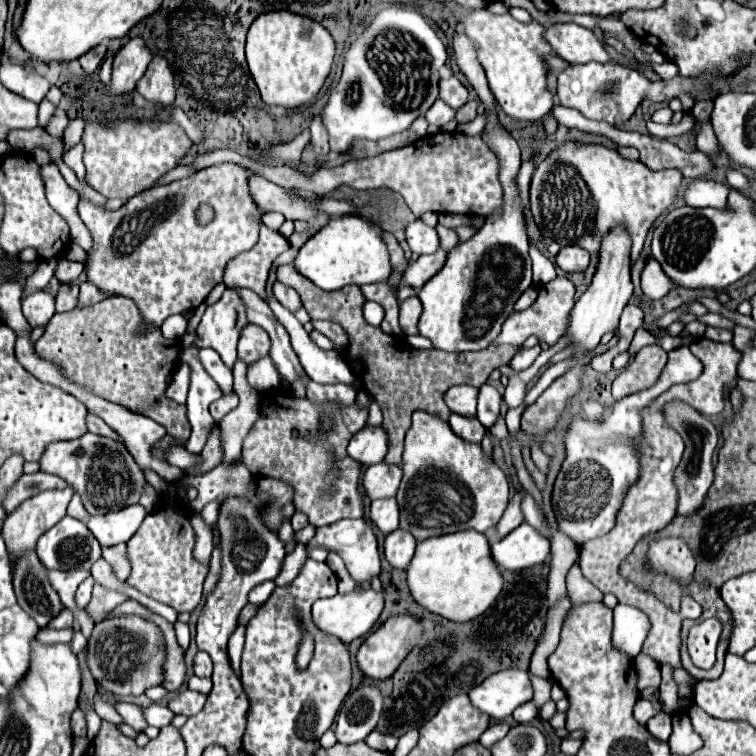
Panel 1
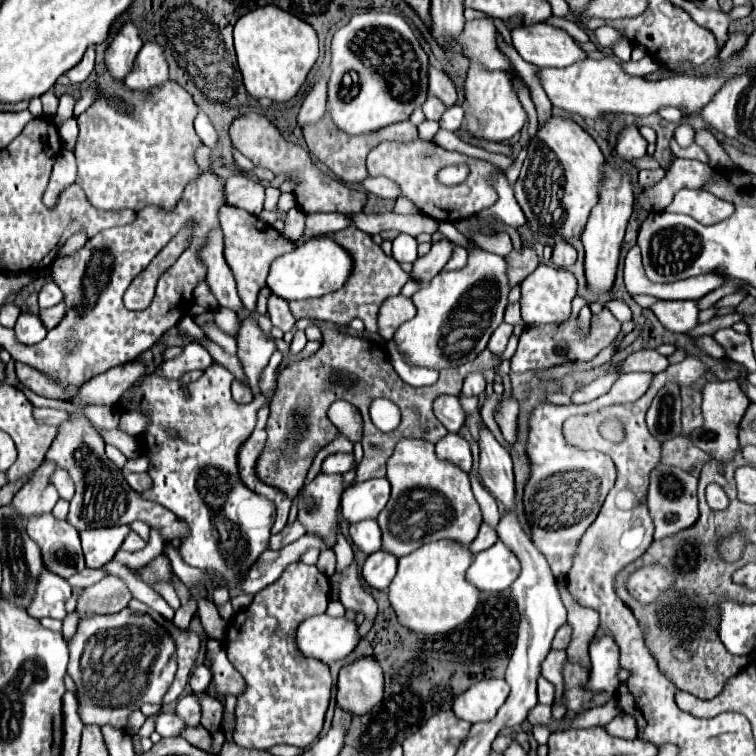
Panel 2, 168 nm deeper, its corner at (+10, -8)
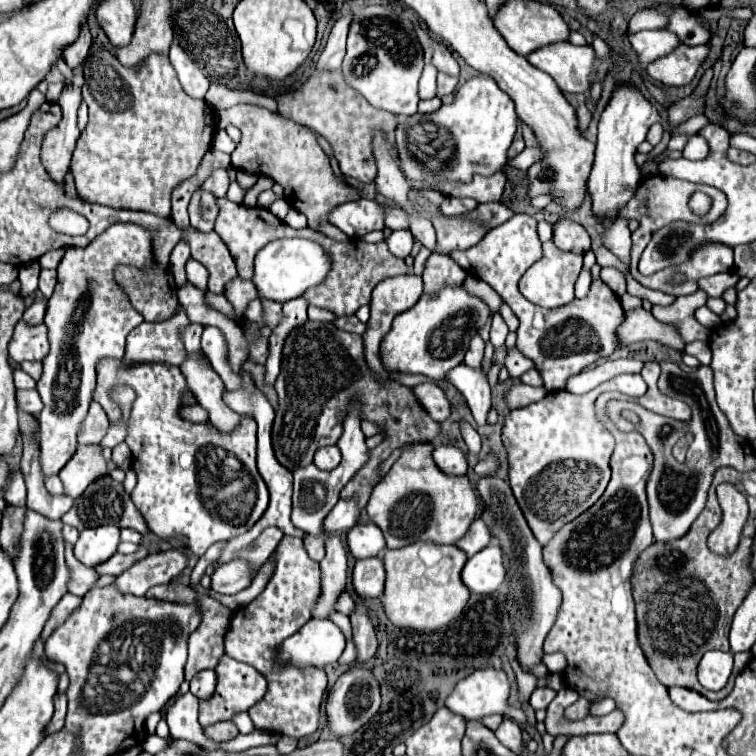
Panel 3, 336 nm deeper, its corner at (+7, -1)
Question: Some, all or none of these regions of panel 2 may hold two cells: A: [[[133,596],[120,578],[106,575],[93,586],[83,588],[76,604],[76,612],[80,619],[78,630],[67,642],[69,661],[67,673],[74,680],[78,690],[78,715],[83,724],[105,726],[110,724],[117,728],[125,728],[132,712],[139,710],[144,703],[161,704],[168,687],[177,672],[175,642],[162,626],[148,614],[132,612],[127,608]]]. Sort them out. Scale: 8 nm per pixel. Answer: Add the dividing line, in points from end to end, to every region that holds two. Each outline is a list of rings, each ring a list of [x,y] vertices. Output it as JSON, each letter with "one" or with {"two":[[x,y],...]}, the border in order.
{"A":{"two":[[126,607],[114,613],[86,616],[80,621]]}}

